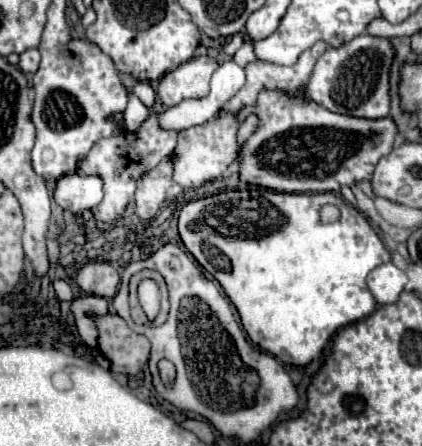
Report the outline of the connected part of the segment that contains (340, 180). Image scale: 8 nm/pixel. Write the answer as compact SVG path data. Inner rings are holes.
M306 86L298 88L298 96L280 90L264 90L258 94L252 112L260 118L260 126L244 144L238 146L240 180L276 192L340 192L342 186L354 186L362 180L370 180L376 162L392 150L394 136L398 134L398 126L392 116L368 120L328 112L328 108L306 96Z

